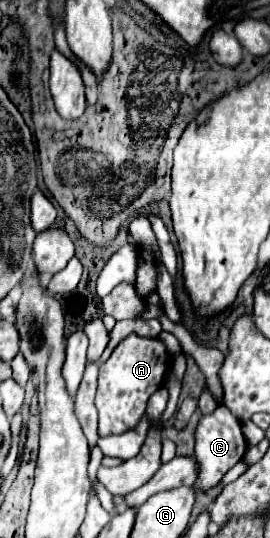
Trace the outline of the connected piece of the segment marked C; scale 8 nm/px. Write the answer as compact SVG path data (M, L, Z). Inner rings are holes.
M218 405L214 413L204 415L196 429L194 461L198 465L198 479L192 485L192 489L196 493L200 493L200 491L208 491L208 489L216 487L220 483L220 479L224 477L224 473L242 459L246 447L248 445L240 431L240 421L236 421L236 417L232 417L232 413L228 413L228 409L224 405Z

